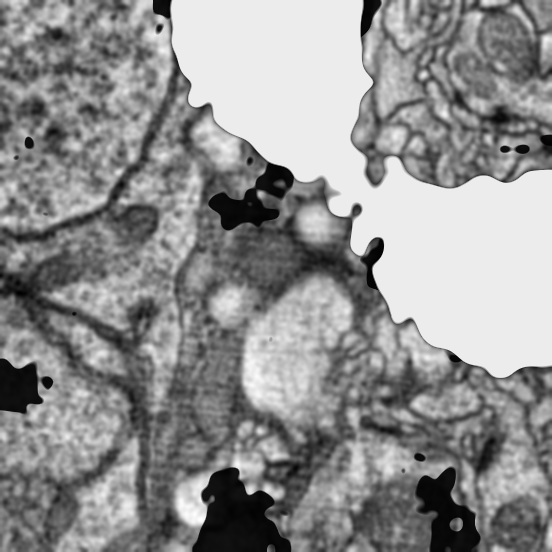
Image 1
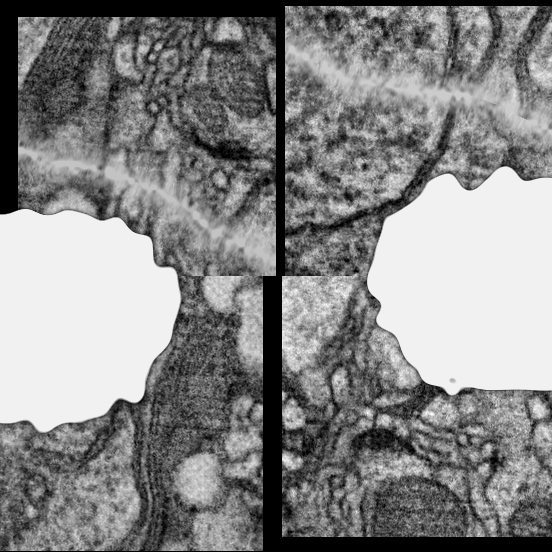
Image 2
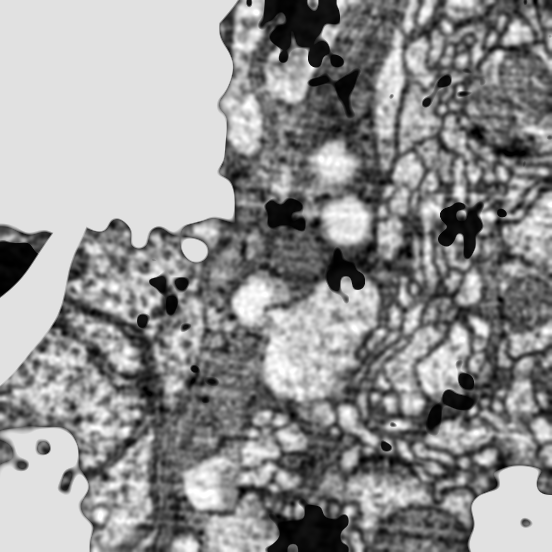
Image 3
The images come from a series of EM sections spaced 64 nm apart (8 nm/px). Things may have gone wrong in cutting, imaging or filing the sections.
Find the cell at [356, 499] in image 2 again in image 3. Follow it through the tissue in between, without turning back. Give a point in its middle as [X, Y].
[356, 542]

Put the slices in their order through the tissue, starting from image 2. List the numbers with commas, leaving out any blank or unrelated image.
2, 3, 1

